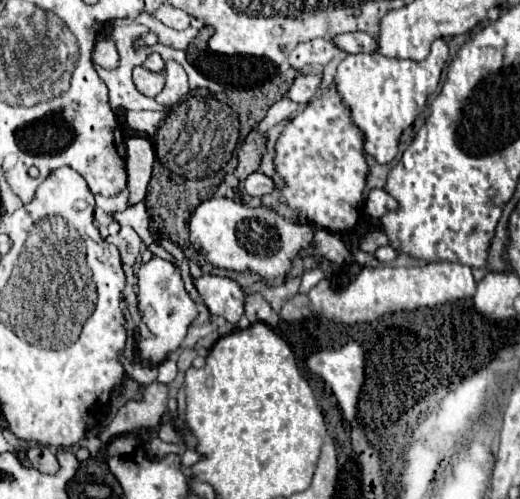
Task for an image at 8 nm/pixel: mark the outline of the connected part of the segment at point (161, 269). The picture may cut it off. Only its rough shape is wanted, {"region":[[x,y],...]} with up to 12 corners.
{"region":[[154,256],[138,270],[136,342],[158,366],[180,348],[198,316],[178,268]]}

